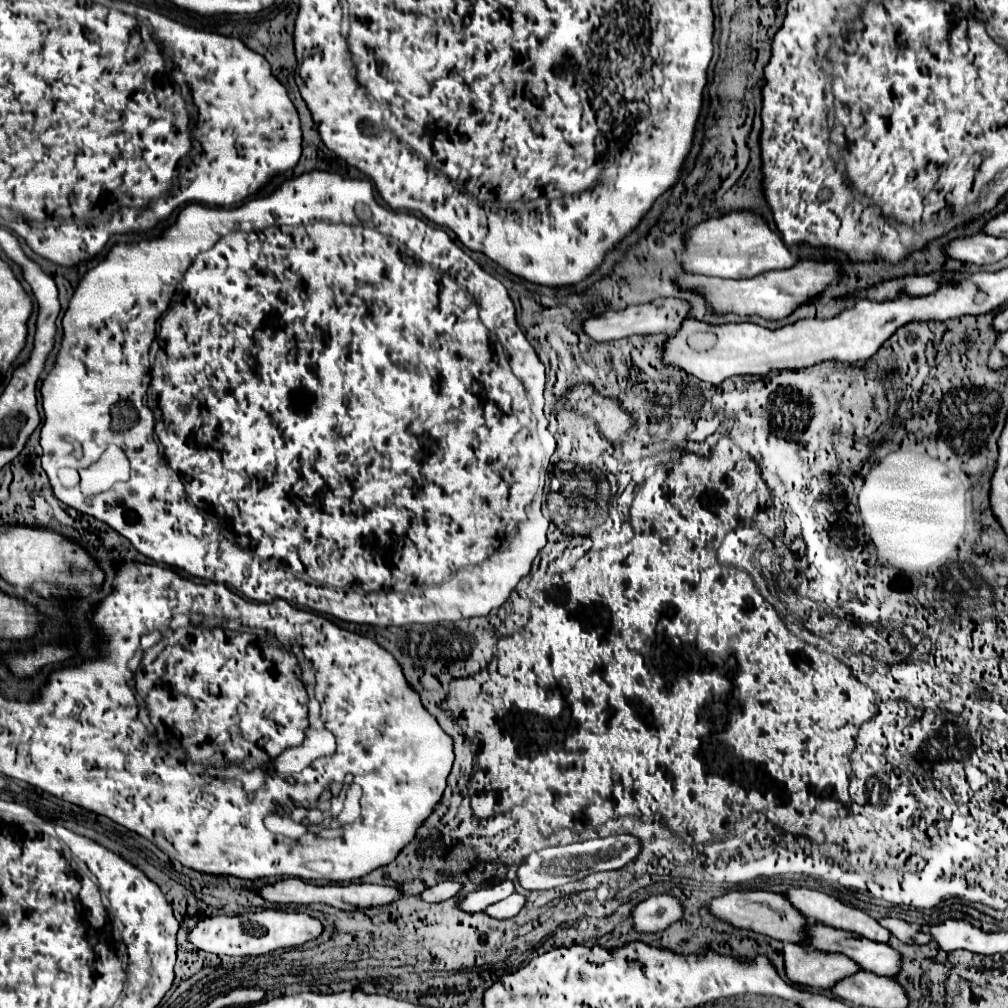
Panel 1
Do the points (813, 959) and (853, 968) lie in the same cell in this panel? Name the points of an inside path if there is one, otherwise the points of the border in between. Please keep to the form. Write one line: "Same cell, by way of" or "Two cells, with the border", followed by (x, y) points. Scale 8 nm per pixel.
Same cell, by way of (833, 962)

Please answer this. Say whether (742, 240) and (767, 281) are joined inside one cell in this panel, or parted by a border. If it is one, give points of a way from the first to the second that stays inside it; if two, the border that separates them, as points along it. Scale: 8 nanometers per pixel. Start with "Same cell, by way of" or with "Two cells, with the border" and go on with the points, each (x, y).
Two cells, with the border (683, 272), (720, 278), (746, 279), (753, 278), (765, 271), (794, 267), (799, 260)

